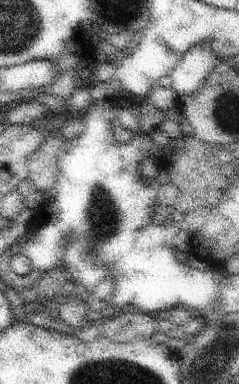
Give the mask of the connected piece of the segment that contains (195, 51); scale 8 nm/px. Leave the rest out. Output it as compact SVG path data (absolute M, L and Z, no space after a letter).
M206 43L194 45L171 73L171 87L176 92L177 99L194 95L208 81L218 62L212 47Z

